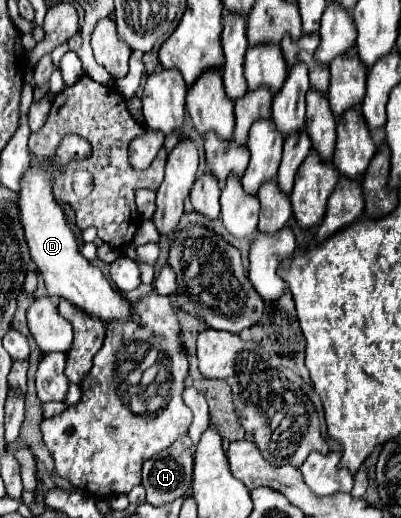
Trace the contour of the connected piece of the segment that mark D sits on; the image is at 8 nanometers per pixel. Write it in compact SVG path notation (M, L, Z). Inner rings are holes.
M67 136L67 138L63 138L63 142L57 150L57 158L55 158L53 166L43 168L39 164L31 164L29 172L23 178L21 192L19 192L19 210L21 210L23 228L25 228L25 238L27 238L27 244L31 250L31 258L45 280L49 296L65 298L65 300L73 302L75 306L79 306L81 310L85 310L87 314L101 318L103 322L129 320L131 318L131 310L129 310L131 302L121 298L121 294L109 284L109 280L101 274L101 270L91 266L91 262L87 262L79 254L75 234L67 226L59 204L53 202L51 182L53 182L55 174L59 172L59 168L73 158L87 158L87 154L91 154L91 146L83 138Z

